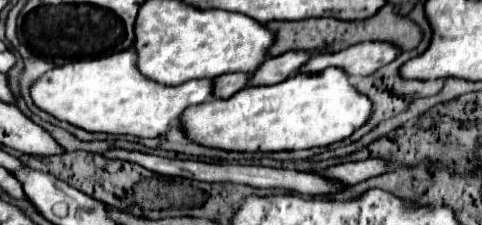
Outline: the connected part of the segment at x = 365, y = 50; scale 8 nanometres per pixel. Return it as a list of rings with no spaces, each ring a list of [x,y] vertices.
[[[357,43],[349,49],[337,51],[337,53],[323,53],[315,55],[307,63],[299,67],[299,73],[319,73],[327,67],[339,67],[349,77],[365,77],[371,75],[379,65],[387,65],[387,61],[393,61],[399,55],[399,49],[387,43]]]

